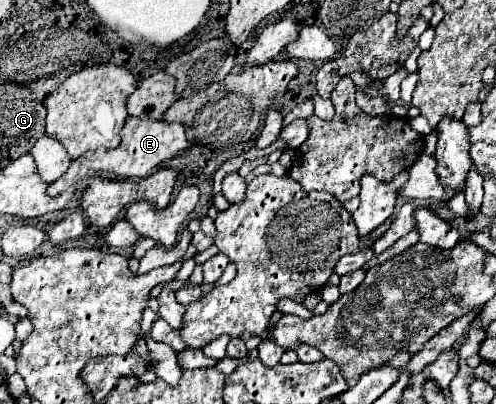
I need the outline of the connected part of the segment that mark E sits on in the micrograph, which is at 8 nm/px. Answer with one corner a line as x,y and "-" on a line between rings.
128,118
126,124
124,124
124,128
120,130
120,136
122,136
122,144
118,148
112,148
112,150
106,150
106,148
102,148
102,150
90,150
90,152
78,156
70,164
68,172
62,178
58,178
56,182
50,184
48,194
50,196
62,194
62,190
78,184
86,176
92,176
92,174
98,174
98,172
102,172
102,176
106,174
106,178
112,178
112,180
150,176
164,162
182,156
192,146
188,142
188,138
186,138
186,128
182,124
178,124
178,122
168,124
168,122
162,122
162,120

